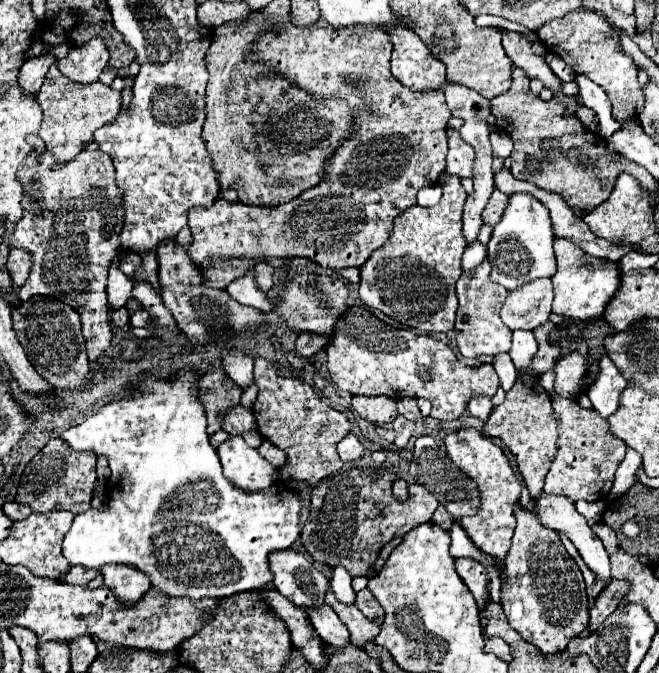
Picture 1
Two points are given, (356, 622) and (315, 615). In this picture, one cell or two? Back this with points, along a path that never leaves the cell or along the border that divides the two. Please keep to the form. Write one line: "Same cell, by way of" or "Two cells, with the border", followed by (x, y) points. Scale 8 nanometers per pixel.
Two cells, with the border (325, 603), (336, 612), (338, 618), (350, 631), (351, 644)

